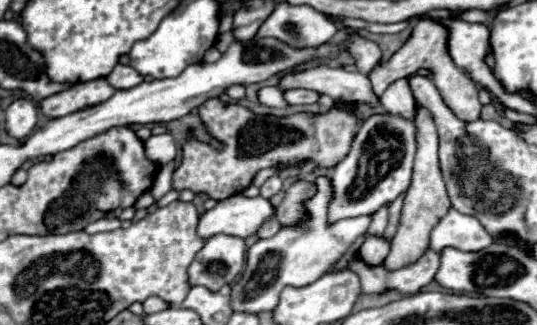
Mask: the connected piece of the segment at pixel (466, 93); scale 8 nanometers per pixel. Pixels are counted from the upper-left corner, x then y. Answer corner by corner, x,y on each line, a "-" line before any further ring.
418,20
418,24
412,28
410,38
404,42
404,46
394,52
394,56
388,62
378,64
370,74
370,84
374,86
374,94
382,94
388,84
392,84
398,78
408,78
410,74
418,72
420,68
428,68
434,74
434,84
440,90
442,100
446,102
446,106
464,122
474,122
480,118
480,110
482,104
478,100
478,86
474,80
470,80
470,76
464,70
458,70
458,66
452,62
452,58
448,56
446,50
446,28
434,20

